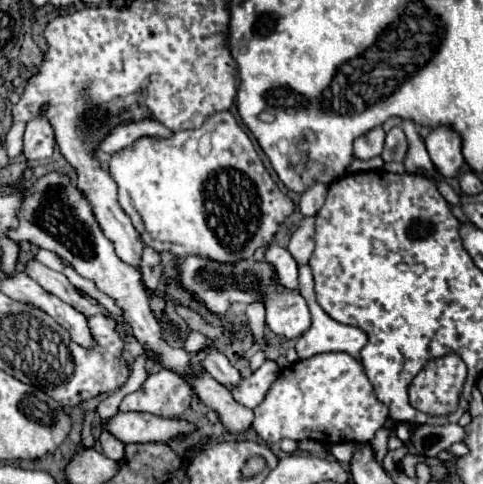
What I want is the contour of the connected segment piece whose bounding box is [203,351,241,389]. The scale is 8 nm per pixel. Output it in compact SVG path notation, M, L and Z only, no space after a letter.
M213 351L205 357L203 361L203 367L205 371L215 379L219 381L221 385L225 385L227 389L233 389L233 385L239 385L241 383L241 373L227 361L227 357L219 351Z

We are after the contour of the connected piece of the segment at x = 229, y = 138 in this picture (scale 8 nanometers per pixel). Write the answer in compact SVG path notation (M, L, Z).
M221 111L221 113L213 113L211 117L207 117L207 121L199 127L199 129L191 129L191 131L177 131L171 139L139 139L135 141L131 147L127 149L121 149L117 151L113 157L111 157L111 163L109 163L109 175L113 177L113 181L119 185L119 191L125 191L129 197L131 197L131 203L133 207L137 209L137 213L141 215L141 221L145 225L145 231L147 235L151 237L151 247L157 251L157 253L171 253L173 257L187 257L187 255L199 255L199 257L209 257L213 261L221 261L225 265L235 265L237 261L241 259L251 259L253 253L259 249L259 247L267 247L279 225L293 215L295 211L295 205L293 201L275 185L275 181L271 179L271 175L265 171L263 167L263 161L257 157L257 151L249 139L249 135L239 127L239 123L235 121L235 117L229 113L229 111Z

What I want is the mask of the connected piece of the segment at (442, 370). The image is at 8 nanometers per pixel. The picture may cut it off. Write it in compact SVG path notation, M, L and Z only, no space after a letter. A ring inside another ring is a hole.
M457 355L429 361L411 381L409 401L427 415L449 415L459 405L465 379L467 369Z

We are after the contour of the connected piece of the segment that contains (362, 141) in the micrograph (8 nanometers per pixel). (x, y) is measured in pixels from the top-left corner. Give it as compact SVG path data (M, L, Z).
M381 127L371 129L369 133L365 133L363 137L359 137L355 141L355 157L367 161L367 159L373 159L373 157L381 155L383 139L385 139L385 133L383 133Z

